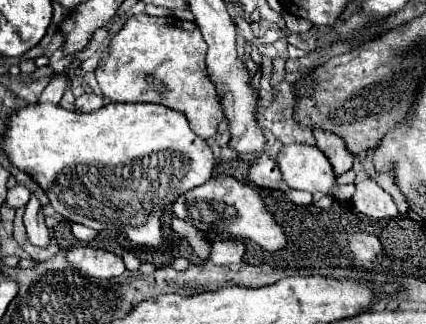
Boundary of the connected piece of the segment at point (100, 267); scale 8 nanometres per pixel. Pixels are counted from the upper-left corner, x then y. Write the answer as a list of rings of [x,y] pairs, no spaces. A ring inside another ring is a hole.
[[[72,247],[66,249],[70,265],[78,267],[78,271],[90,275],[90,277],[100,277],[100,279],[110,279],[110,277],[120,277],[126,267],[122,257],[108,253],[104,249],[92,249],[92,247]]]

